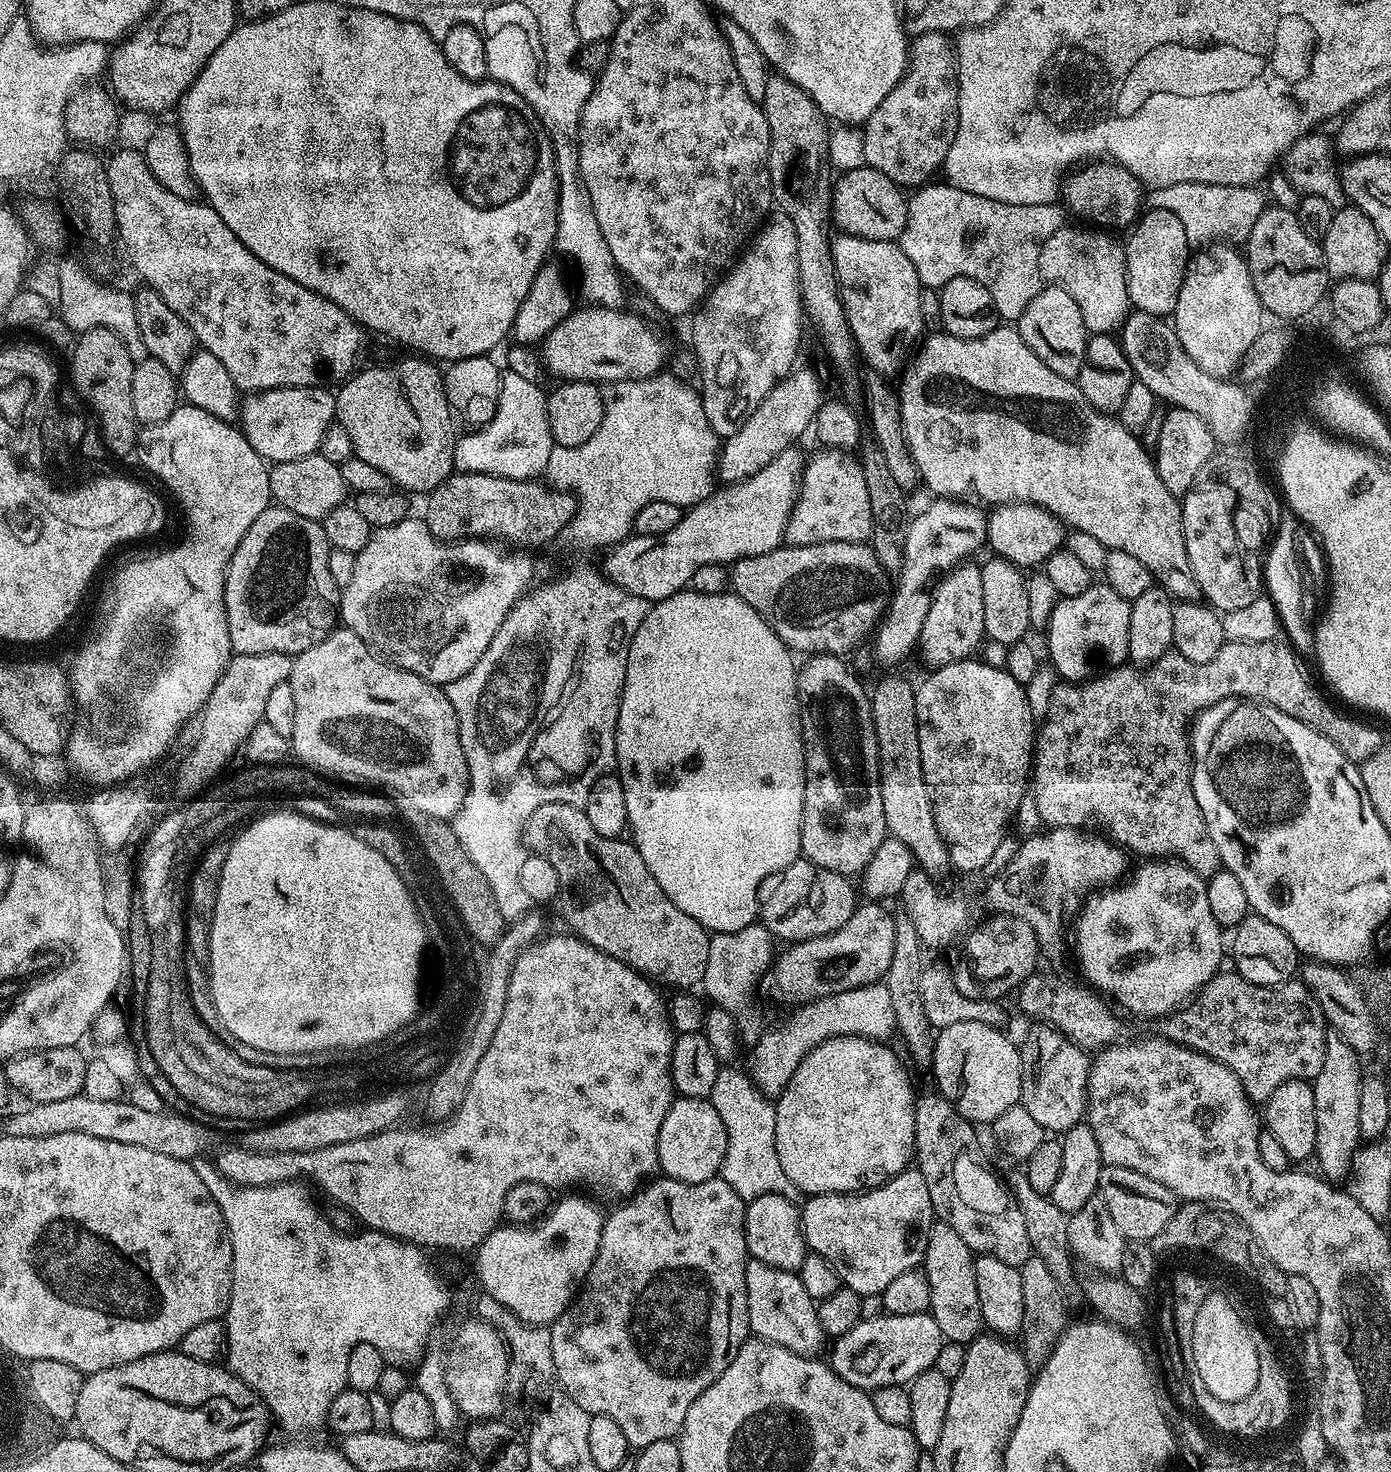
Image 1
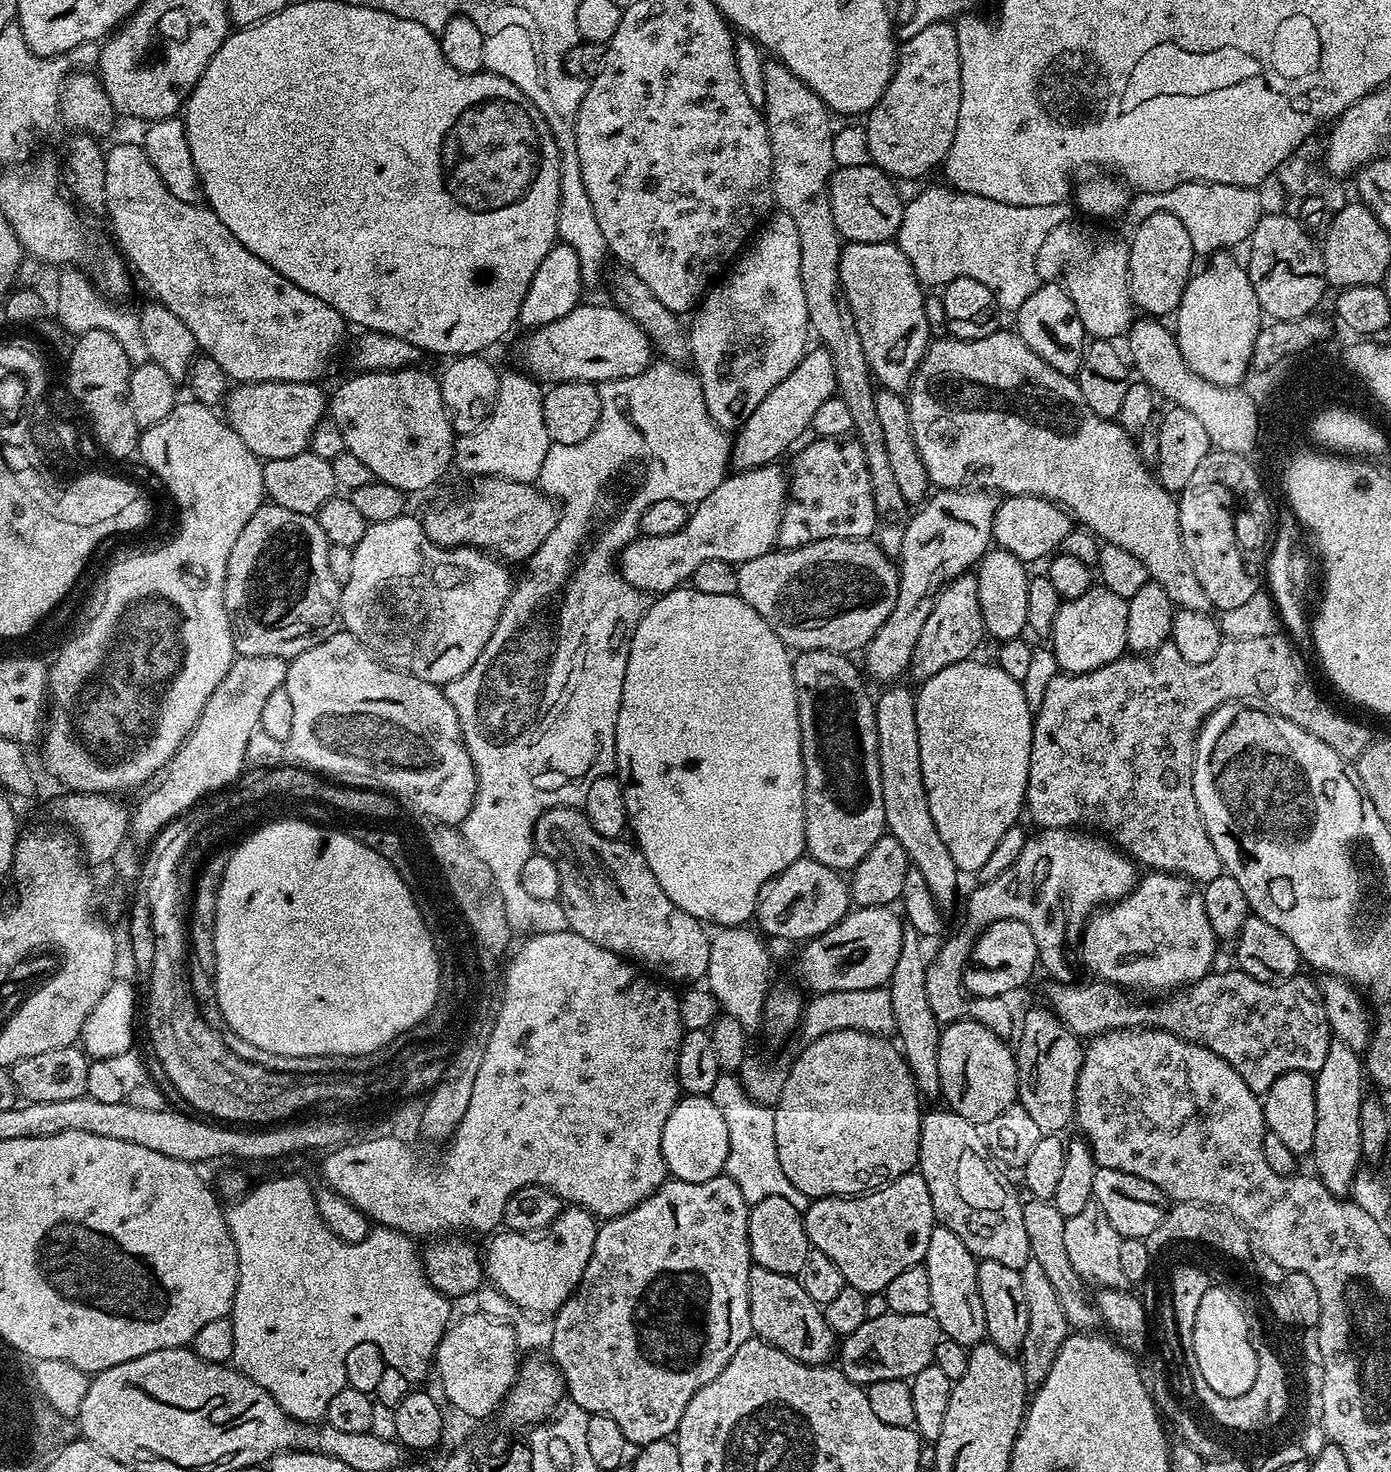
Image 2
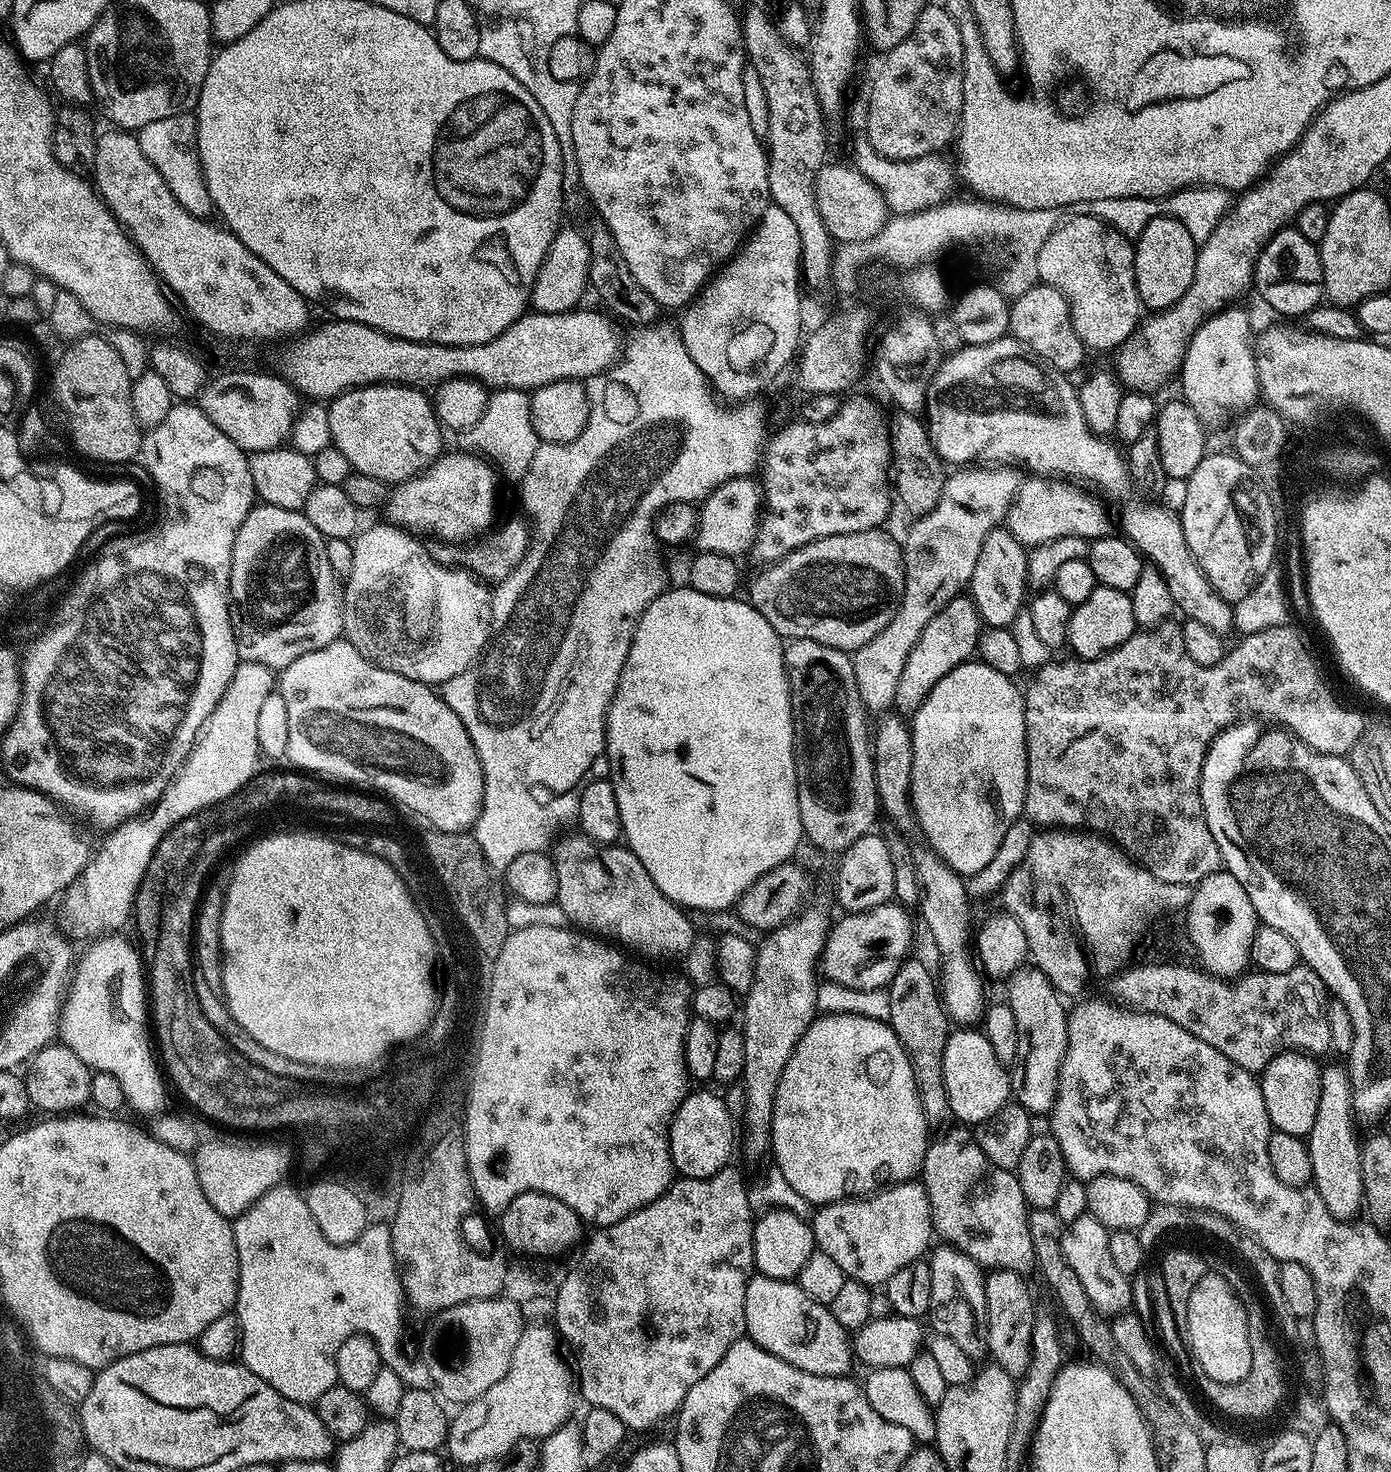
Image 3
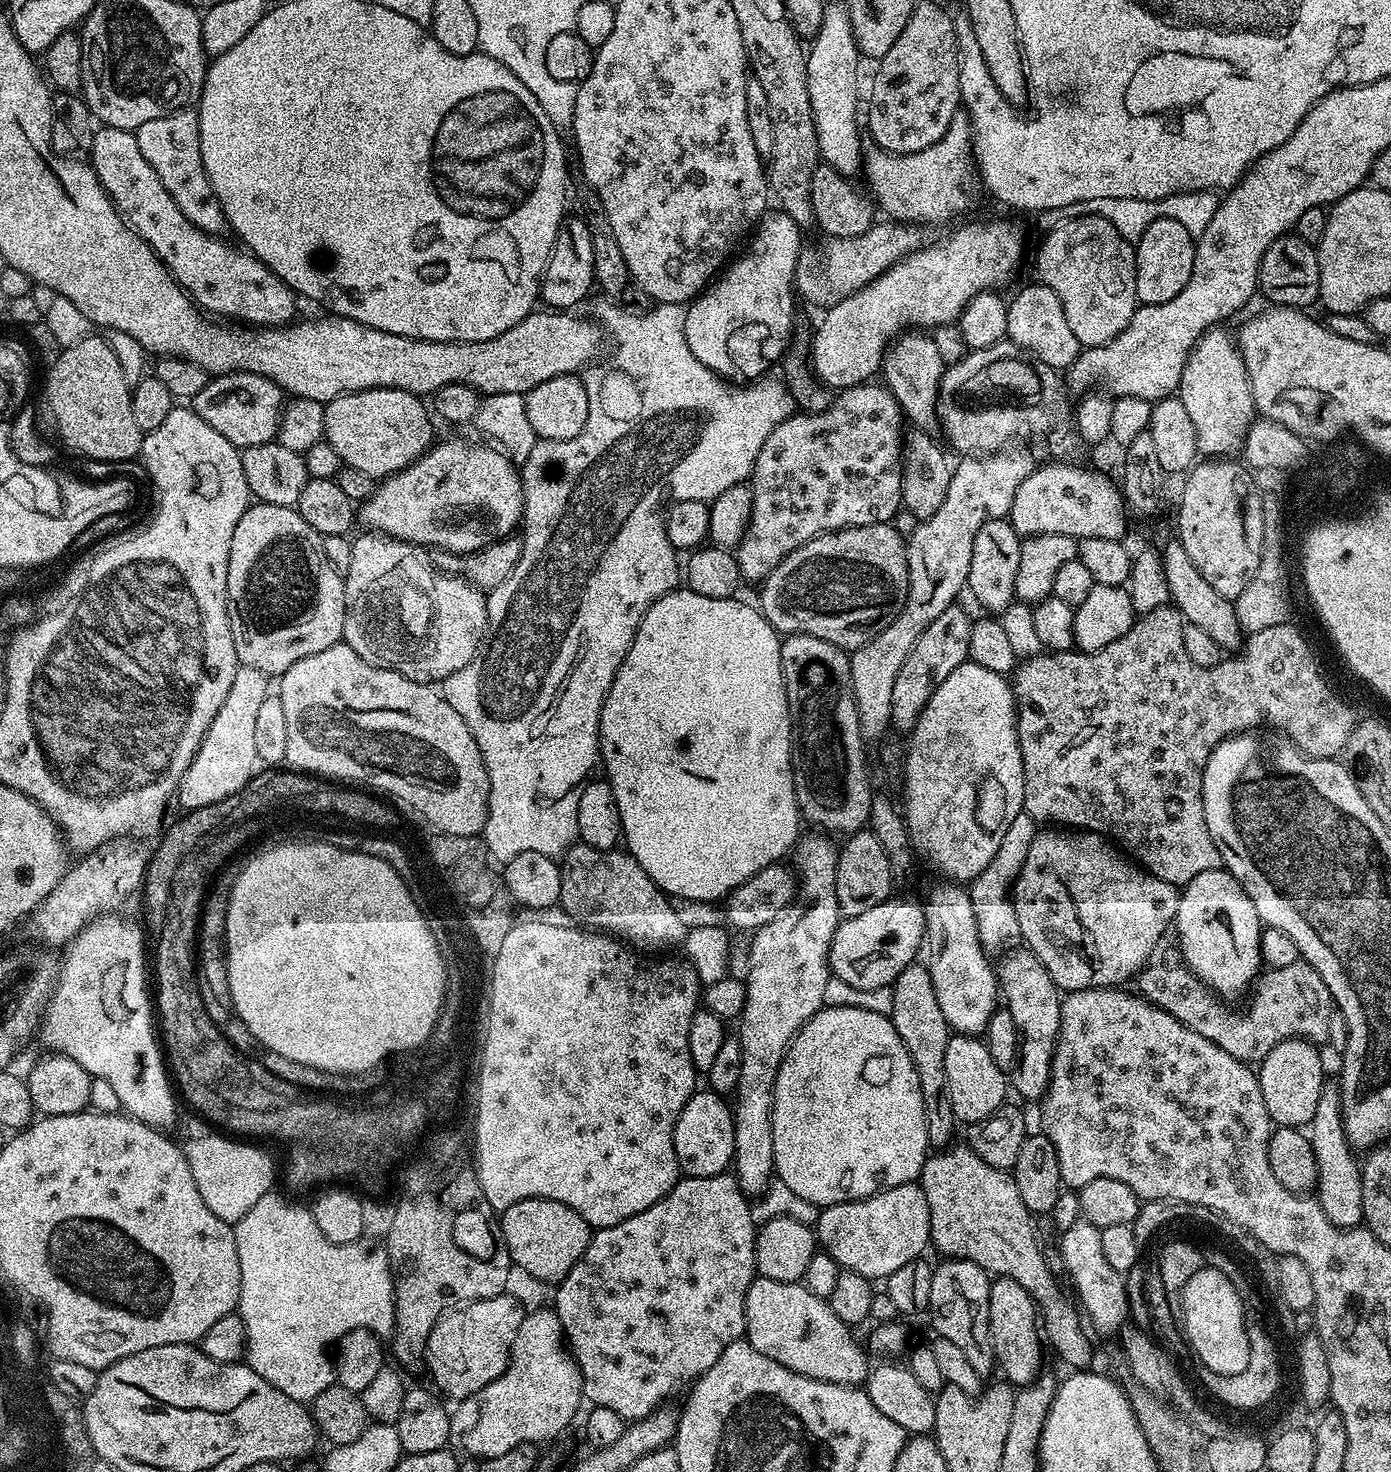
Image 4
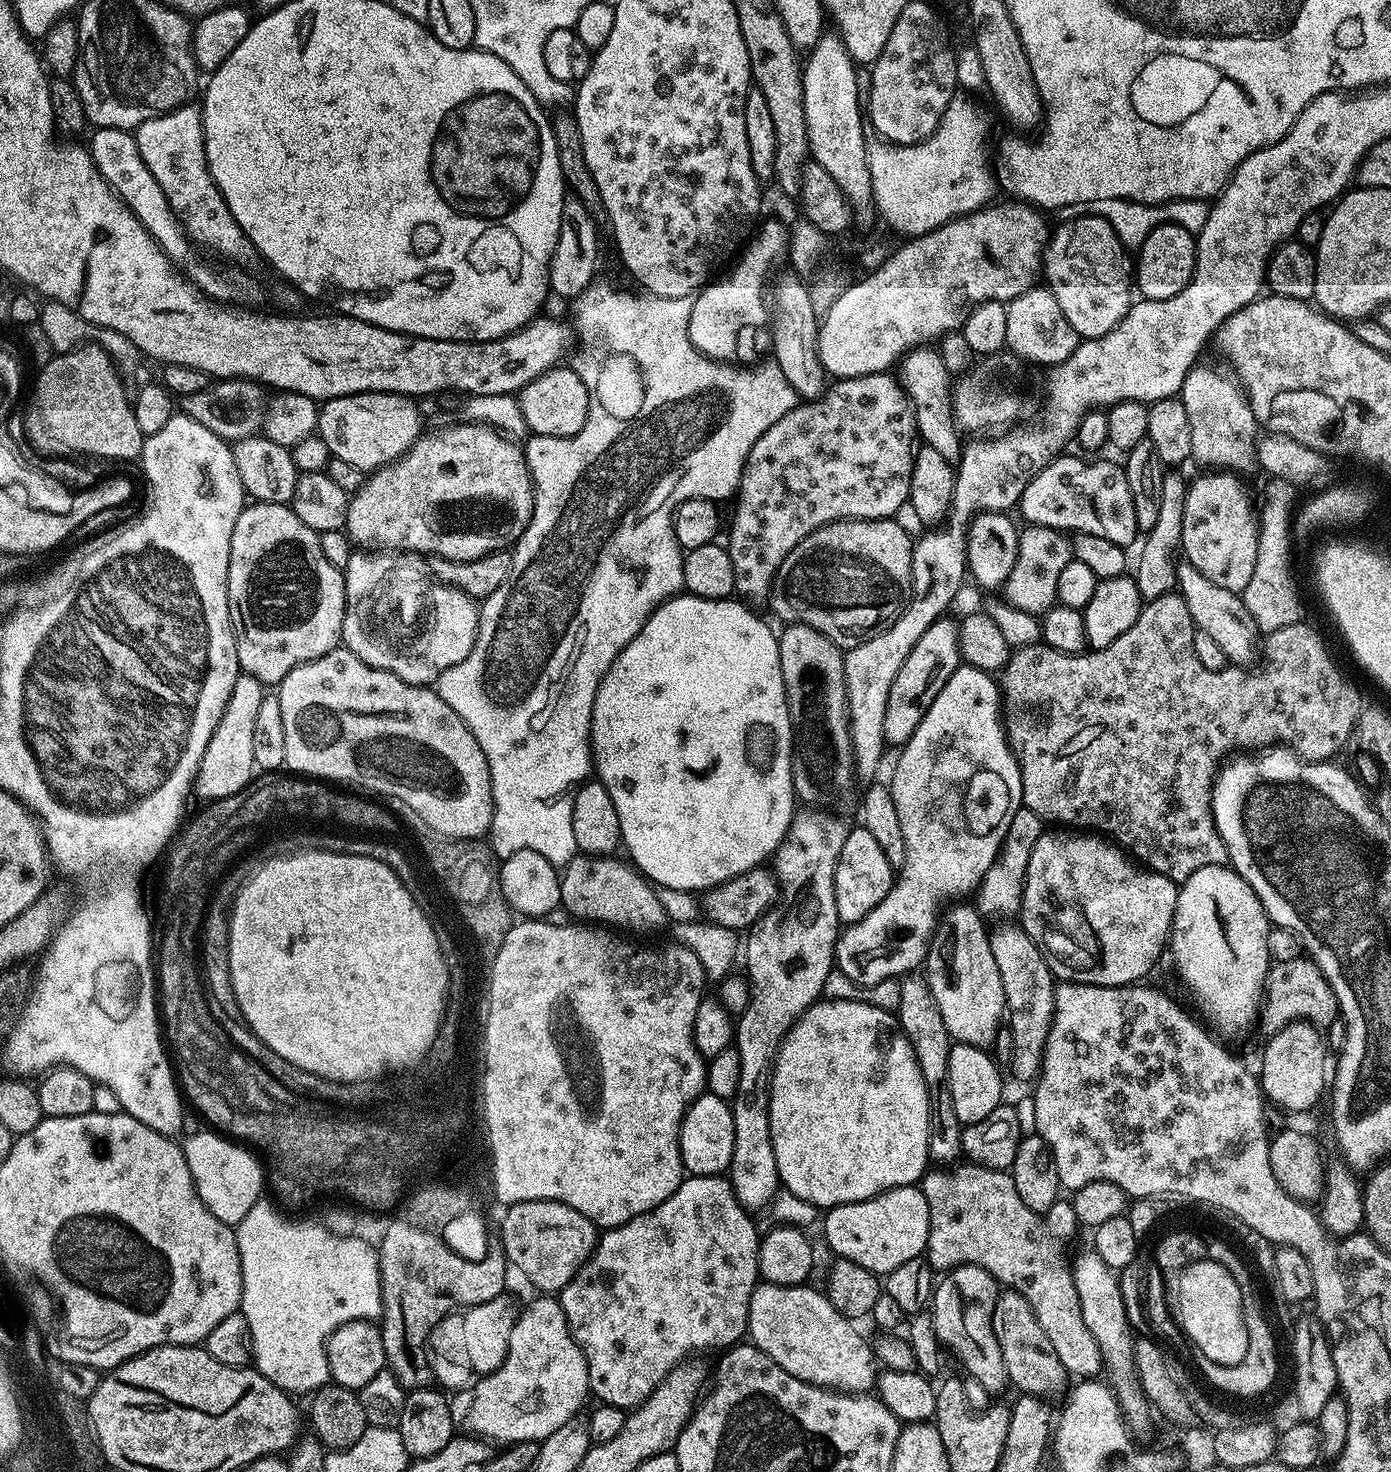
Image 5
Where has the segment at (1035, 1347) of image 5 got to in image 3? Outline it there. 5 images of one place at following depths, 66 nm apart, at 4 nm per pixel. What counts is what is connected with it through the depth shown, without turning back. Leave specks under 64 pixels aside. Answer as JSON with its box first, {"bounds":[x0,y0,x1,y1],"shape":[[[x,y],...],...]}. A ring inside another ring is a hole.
{"bounds":[984,1268,1038,1378],"shape":[[[1009,1268],[989,1271],[984,1277],[986,1290],[986,1318],[988,1319],[987,1355],[1013,1378],[1024,1375],[1030,1362],[1030,1334],[1034,1334],[1034,1318],[1038,1305],[1032,1301],[1032,1292],[1021,1273]]]}

